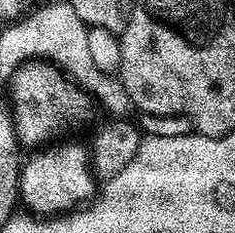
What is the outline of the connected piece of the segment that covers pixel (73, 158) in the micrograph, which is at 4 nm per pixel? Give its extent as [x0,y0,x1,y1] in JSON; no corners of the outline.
[19,143,97,217]

